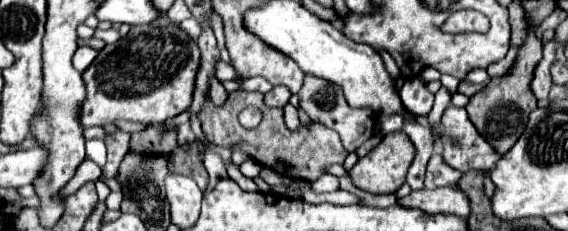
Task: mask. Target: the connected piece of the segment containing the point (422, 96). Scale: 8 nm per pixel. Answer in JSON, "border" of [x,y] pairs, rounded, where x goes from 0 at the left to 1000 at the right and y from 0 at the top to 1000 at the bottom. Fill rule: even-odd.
{"border":[[[734,329],[713,346],[713,364],[702,390],[702,416],[710,459],[727,502],[752,502],[762,459],[762,407],[748,381],[748,364]]]}

